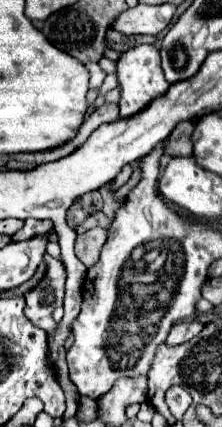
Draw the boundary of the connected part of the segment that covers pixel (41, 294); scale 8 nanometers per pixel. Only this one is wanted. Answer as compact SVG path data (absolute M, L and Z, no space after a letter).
M44 253L46 263L46 275L44 279L28 291L26 297L26 315L32 323L38 327L44 327L44 331L50 335L56 327L56 321L52 319L52 311L62 305L64 301L64 281L66 281L66 269L62 261L54 259L52 255Z

